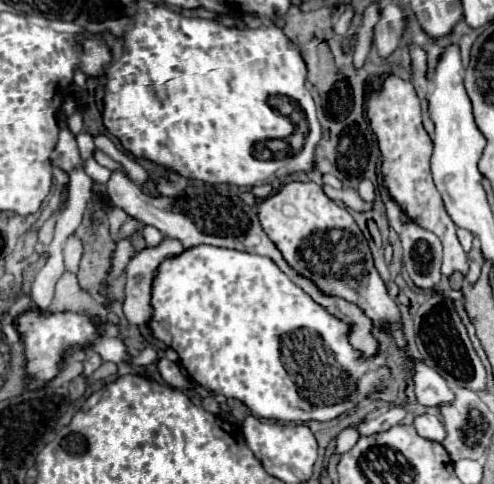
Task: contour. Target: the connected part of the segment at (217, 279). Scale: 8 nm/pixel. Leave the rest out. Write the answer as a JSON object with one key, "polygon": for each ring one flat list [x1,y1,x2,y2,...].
{"polygon":[[211,245,171,255,155,269,151,309,153,339,175,349,199,385,239,399,261,419,331,421,389,377,387,367,359,357,349,345,347,323,329,315,261,255]]}

